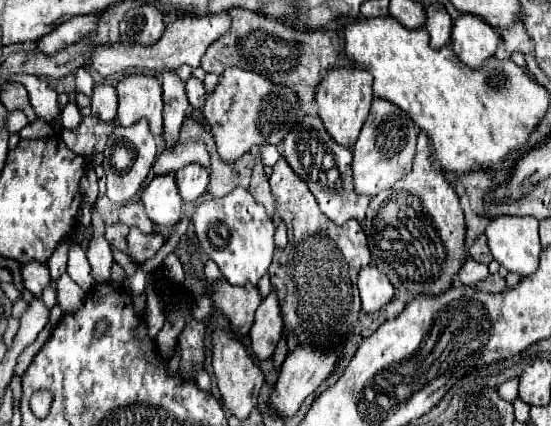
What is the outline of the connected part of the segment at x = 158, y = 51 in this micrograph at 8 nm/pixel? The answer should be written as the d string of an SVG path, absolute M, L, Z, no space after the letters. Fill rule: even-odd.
M220 16L216 20L208 18L178 18L176 22L172 22L166 32L162 34L162 38L156 42L156 46L130 46L130 44L100 44L96 46L96 50L92 52L92 56L86 62L86 68L92 72L98 72L100 76L110 76L116 72L122 72L130 66L136 68L146 68L146 70L154 70L154 72L162 72L162 70L178 70L180 66L190 66L190 68L198 68L200 66L200 58L204 56L204 52L208 50L208 46L212 42L216 42L218 38L222 38L228 30L230 30L230 18L228 16Z

